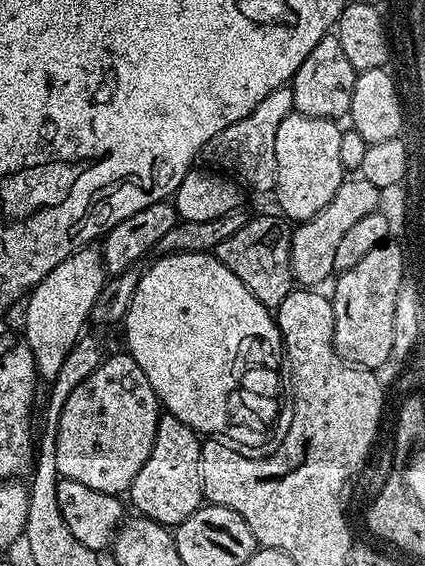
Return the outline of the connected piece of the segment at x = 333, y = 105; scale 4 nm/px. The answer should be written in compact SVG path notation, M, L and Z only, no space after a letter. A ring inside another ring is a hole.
M335 33L325 34L318 44L314 44L310 56L302 60L298 72L291 80L292 104L297 114L340 120L347 115L350 100L354 96L354 84L358 71L346 60L346 52L342 52L342 44Z

